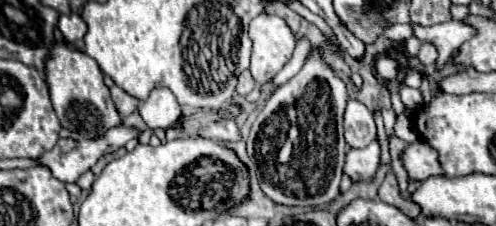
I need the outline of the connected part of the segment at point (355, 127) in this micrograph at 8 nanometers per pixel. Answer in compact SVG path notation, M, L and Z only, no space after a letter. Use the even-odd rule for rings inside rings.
M356 99L348 101L346 113L344 113L344 135L346 135L346 143L358 149L366 147L370 141L376 139L374 117L370 109L366 109L366 105L362 105Z

